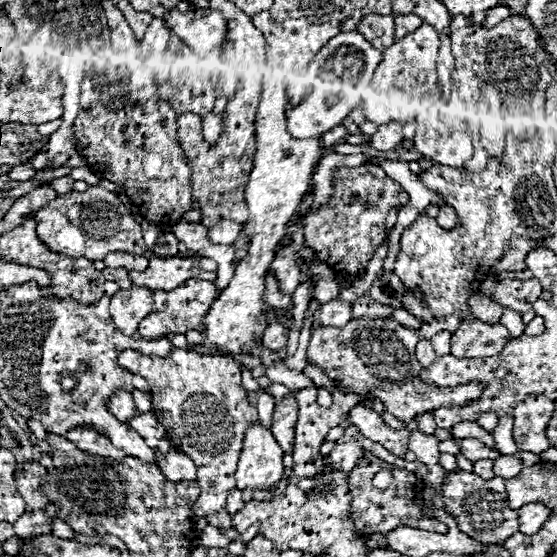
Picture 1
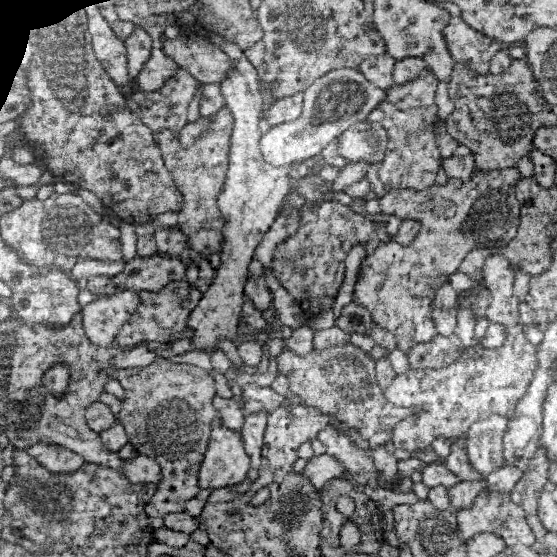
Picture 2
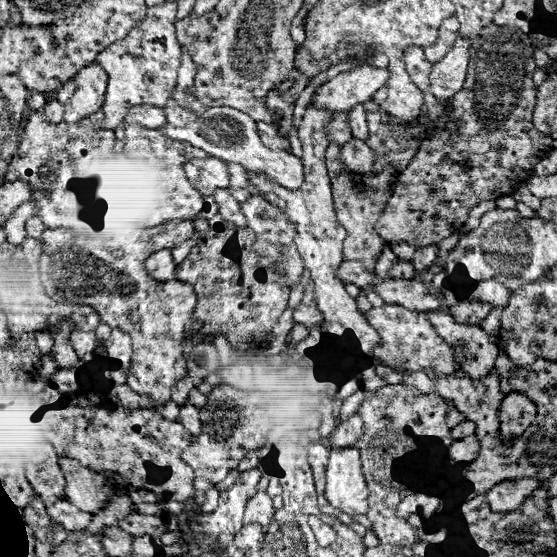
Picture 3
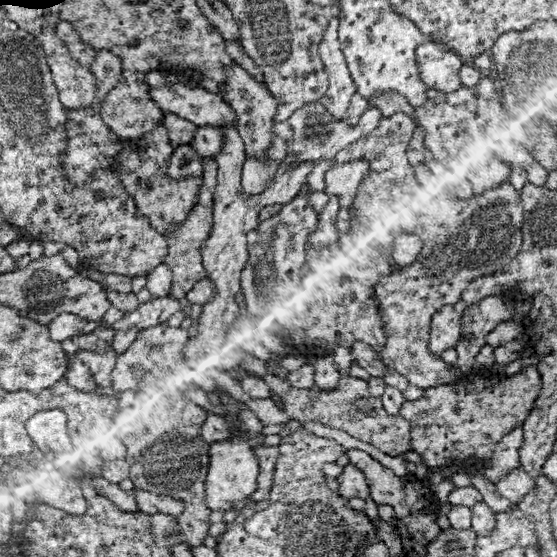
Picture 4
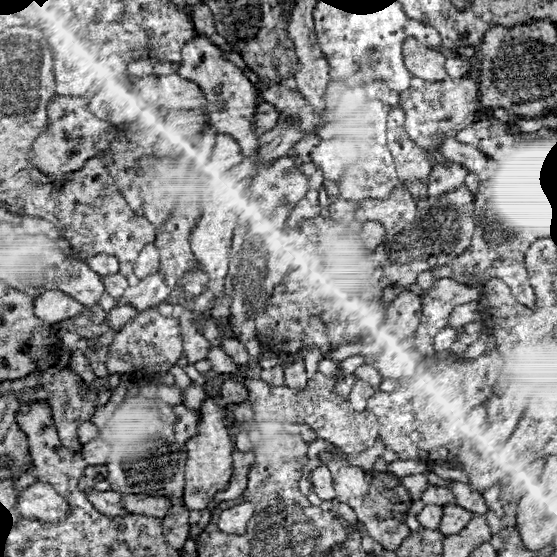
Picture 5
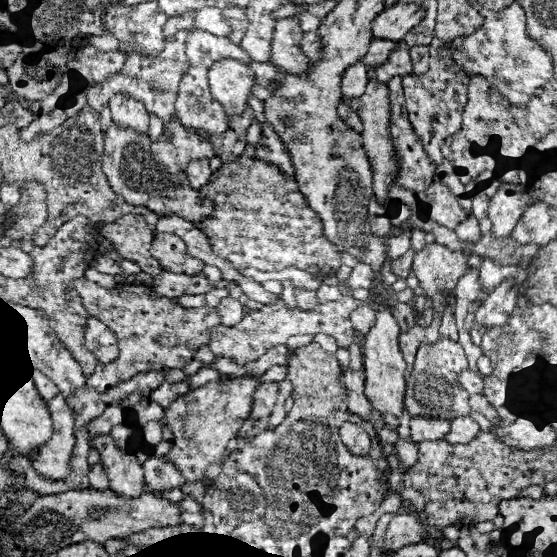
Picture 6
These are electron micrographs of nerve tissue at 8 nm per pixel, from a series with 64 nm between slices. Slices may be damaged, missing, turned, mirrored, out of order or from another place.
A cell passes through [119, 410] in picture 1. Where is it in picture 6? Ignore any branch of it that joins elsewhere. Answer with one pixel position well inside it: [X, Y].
[473, 383]

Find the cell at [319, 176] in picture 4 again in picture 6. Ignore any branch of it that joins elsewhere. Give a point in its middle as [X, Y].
[265, 73]

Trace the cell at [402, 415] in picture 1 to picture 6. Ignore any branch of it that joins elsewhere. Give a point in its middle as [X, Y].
[266, 328]

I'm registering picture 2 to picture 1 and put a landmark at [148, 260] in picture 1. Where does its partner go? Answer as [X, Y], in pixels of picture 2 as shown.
[125, 265]

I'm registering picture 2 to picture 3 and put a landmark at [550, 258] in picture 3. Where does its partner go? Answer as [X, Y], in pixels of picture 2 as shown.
[22, 241]

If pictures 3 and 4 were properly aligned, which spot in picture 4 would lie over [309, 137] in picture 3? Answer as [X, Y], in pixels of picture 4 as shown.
[232, 147]

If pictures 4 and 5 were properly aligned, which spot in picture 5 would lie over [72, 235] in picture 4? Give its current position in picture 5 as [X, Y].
[58, 213]

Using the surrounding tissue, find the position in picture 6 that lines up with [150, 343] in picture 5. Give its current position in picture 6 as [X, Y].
[442, 269]

